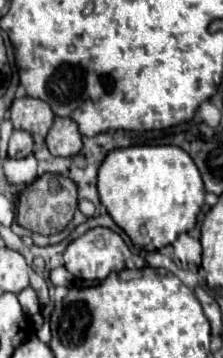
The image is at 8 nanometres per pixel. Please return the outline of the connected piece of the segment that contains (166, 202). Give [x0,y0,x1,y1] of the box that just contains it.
[98,145,204,251]

